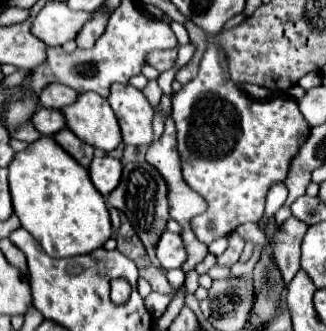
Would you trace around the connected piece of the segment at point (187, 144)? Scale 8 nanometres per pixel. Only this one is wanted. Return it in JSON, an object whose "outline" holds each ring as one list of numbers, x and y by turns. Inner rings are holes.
{"outline":[[209,46,199,76,173,94,173,120,183,164,183,180,207,202,207,210,191,220,195,236,209,244,229,236,245,222,259,222,265,194,277,180,285,180,289,160,297,154,307,122,293,98,253,102,237,88,227,72,225,56]]}

